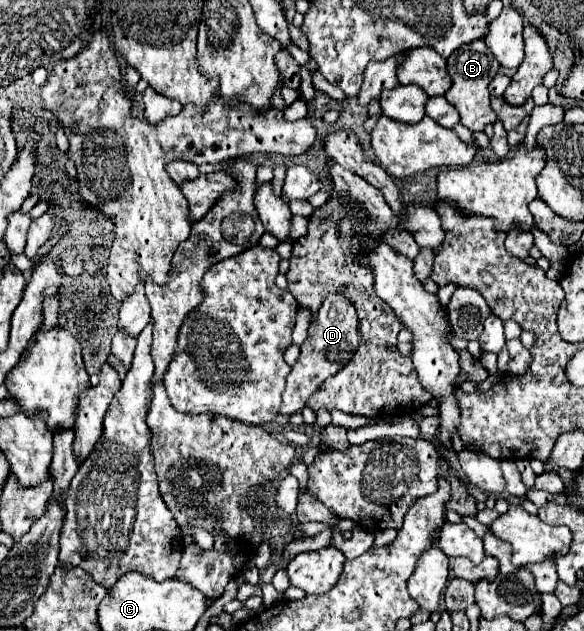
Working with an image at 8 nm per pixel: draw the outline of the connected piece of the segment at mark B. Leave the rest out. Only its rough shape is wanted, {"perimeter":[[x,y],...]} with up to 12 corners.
{"perimeter":[[482,39],[448,57],[444,95],[462,125],[482,131],[496,121],[488,83],[498,61]]}

